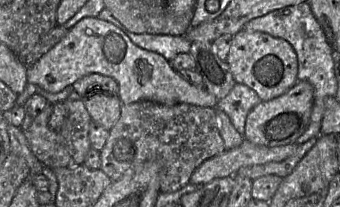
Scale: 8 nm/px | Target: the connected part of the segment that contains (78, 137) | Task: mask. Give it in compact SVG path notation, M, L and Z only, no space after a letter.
M66 99L63 104L67 110L67 118L58 129L49 126L49 118L53 104L47 102L47 106L36 116L30 127L23 131L31 151L45 166L52 169L59 167L74 167L83 164L85 157L91 149L89 129L92 119L85 106L85 100Z

